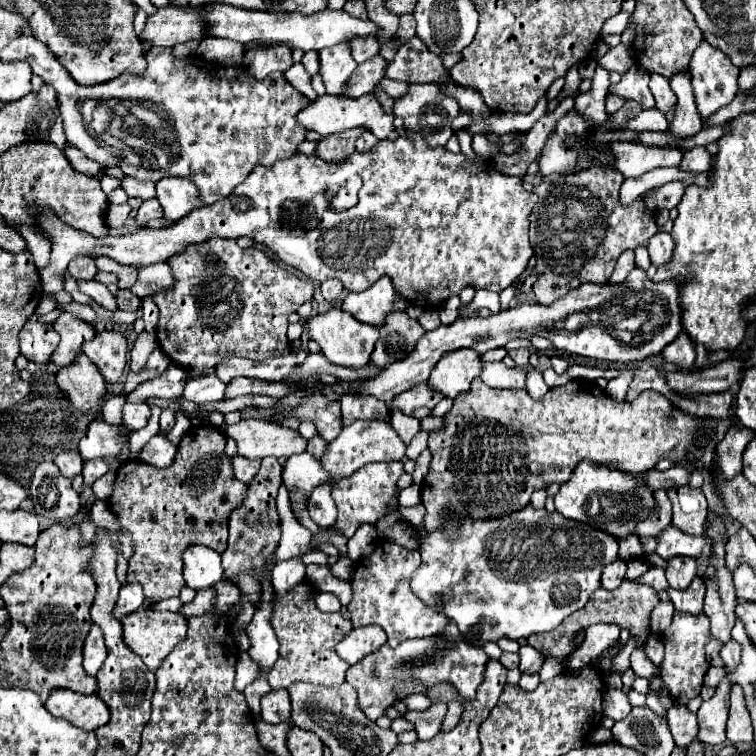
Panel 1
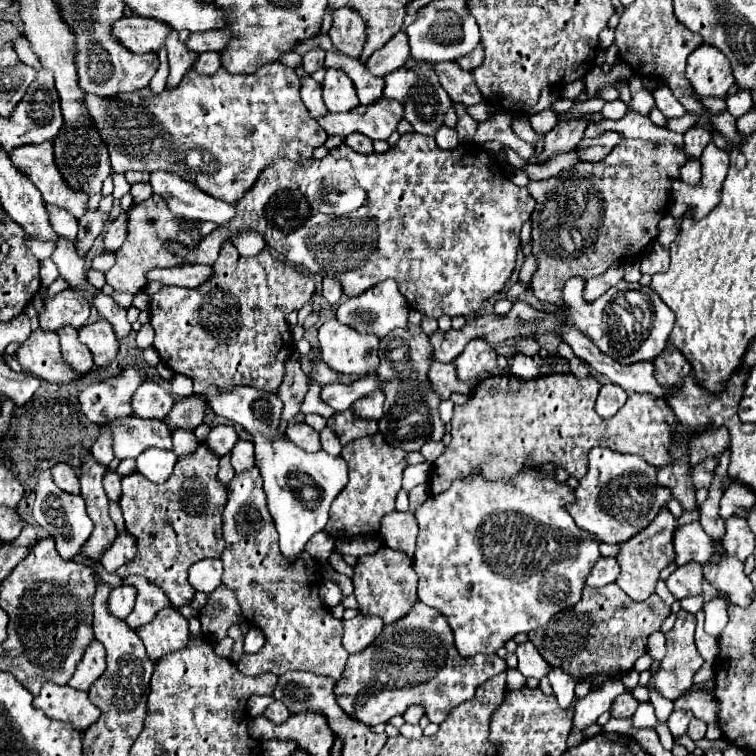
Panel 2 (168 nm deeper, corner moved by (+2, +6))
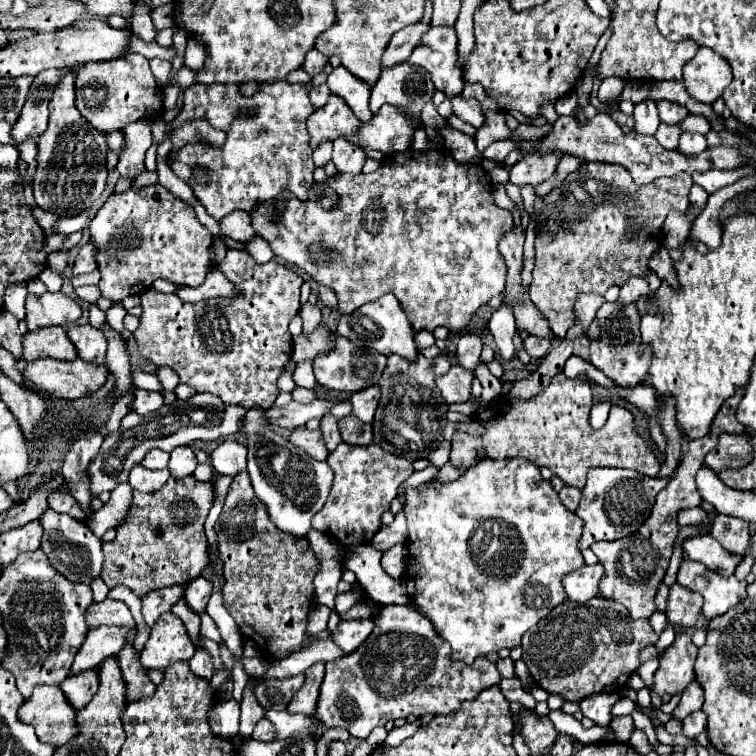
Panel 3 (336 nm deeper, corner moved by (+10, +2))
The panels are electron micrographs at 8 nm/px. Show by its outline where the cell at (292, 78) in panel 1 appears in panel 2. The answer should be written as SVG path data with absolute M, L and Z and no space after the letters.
M311 77L303 79L301 99L303 99L305 107L309 109L309 115L313 115L313 119L319 119L321 115L327 113L327 109L323 105L323 99L321 99L321 83L313 81Z

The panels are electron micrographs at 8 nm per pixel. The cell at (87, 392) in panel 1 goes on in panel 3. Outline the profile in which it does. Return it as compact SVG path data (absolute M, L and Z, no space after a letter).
M43 327L23 335L23 357L25 361L33 361L39 357L73 361L77 359L77 351L63 327Z

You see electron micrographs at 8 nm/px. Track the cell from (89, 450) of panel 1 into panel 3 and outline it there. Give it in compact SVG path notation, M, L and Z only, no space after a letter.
M151 449L145 455L145 467L149 469L165 469L167 461L169 461L169 453L159 451L159 449Z

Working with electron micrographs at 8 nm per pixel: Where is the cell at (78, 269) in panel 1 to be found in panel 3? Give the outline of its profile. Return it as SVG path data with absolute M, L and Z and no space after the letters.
M83 285L83 287L77 287L75 293L77 293L77 297L81 297L81 299L87 301L87 303L95 303L95 301L101 297L101 291L99 291L97 285Z

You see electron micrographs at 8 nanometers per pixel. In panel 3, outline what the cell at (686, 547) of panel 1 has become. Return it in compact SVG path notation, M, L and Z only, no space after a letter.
M711 535L685 539L683 557L689 561L699 561L711 571L717 571L719 575L725 575L725 577L729 577L735 571L737 563L741 561L741 557L729 555Z

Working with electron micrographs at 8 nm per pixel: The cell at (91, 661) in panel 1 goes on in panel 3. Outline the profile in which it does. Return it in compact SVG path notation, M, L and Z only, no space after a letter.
M87 669L77 675L71 675L69 679L65 679L65 683L61 683L65 697L73 703L75 709L81 709L85 703L89 703L89 699L93 699L93 695L97 693L97 687L99 687L99 679L95 669Z

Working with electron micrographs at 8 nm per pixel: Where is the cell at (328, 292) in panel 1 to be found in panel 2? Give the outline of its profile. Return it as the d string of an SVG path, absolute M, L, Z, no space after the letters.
M325 277L323 279L323 297L335 305L343 299L343 289L341 289L341 283L337 283L337 279L331 279L331 277Z

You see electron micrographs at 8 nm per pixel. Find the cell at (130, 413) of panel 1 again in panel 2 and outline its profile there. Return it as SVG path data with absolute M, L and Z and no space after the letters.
M145 381L133 395L133 411L141 419L163 419L173 403L173 395L155 381Z

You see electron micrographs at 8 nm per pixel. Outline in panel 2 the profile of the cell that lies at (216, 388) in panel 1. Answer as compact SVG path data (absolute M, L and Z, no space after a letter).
M209 387L203 391L209 399L209 407L215 411L215 415L221 415L237 425L241 425L247 433L253 435L253 445L255 445L255 465L259 467L259 473L263 477L263 489L267 495L267 505L269 511L273 515L273 521L277 525L279 531L279 545L281 545L281 553L287 559L295 559L303 549L305 543L319 531L325 529L327 517L329 517L329 507L333 503L333 499L345 489L347 483L347 465L343 457L333 457L325 451L317 451L317 453L308 453L301 451L297 445L289 443L289 439L285 439L285 433L279 431L279 419L283 413L283 403L277 395L255 389L255 387L235 387L235 389L227 389L227 391L219 391L217 387Z

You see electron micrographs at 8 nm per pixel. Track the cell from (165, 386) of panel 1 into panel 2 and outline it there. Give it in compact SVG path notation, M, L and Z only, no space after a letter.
M175 375L173 381L169 383L169 389L177 397L189 397L189 395L193 395L193 383L189 383L189 379L185 379L185 375Z

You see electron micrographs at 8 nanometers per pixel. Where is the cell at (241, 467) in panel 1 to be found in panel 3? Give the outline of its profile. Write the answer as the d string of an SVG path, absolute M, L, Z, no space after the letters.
M227 439L215 447L215 451L211 453L211 461L217 473L235 477L247 467L247 449L245 445Z

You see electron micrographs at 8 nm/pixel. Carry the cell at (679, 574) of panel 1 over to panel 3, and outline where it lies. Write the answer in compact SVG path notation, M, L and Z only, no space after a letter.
M673 583L669 587L667 597L667 621L679 627L693 627L697 621L697 615L701 611L703 599L695 591L689 591L687 587Z

